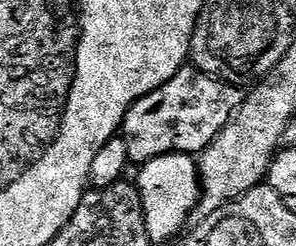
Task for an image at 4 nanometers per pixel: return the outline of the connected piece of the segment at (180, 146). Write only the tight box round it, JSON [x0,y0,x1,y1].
[122,69,242,165]

